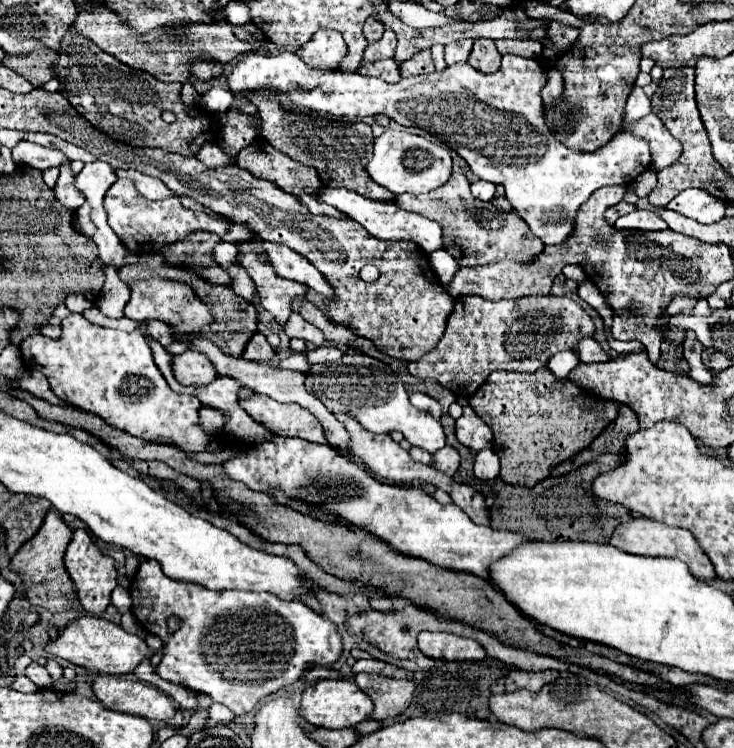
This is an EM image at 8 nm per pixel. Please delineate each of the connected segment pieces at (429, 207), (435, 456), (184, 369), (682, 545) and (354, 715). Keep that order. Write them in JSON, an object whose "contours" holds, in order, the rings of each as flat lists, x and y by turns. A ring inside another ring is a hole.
{"contours":[[[452,173,452,177,438,187,436,191,424,195,400,195,396,197,396,205,420,213,428,219,434,219,442,225,442,241,444,249,458,261,458,265,486,265,500,259,514,261,532,261,542,249,544,243,528,229,528,225,514,213,498,211,492,203,484,203,470,193,470,183,464,173]],[[446,445,440,451,432,453,432,463,430,465,434,469,438,469,438,471,442,471,442,473,446,473,446,475,452,477,456,473,458,465,460,465,460,455,458,455,456,449,452,449,452,447]],[[188,349,174,357,174,377,182,385,208,385,216,379,216,369,206,355]],[[632,517,628,523,622,523,614,529,612,537,610,537,610,545,626,551,626,553,634,553,634,555,648,555,648,557,678,557,684,563,688,563,688,567,692,569,692,575,696,575,702,581,708,581,712,577,716,577,714,567,710,563,710,559,706,557,706,553,700,549,698,541,692,537,692,533,688,533,688,529,682,527,672,527,648,517]],[[322,679,316,685,310,685,302,693,302,705,300,715,312,723,314,727,326,727,326,729,344,729,354,727,360,721,364,721,372,713,372,699,358,689,354,681,334,681,334,679]]]}

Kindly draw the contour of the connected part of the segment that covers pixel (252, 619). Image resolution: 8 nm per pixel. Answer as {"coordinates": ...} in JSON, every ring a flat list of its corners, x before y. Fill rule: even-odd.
{"coordinates":[[154,559,140,563,130,595,134,617,166,643,156,673,170,683,210,695,234,715,252,711,260,699,294,683,314,663,334,665,344,653,338,627,302,601,284,601,274,593,212,591,198,583,176,581,166,577],[170,617,180,621,174,633,168,631]]}

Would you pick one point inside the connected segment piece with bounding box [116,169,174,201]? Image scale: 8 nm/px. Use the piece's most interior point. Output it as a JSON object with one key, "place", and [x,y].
{"place":[152,188]}

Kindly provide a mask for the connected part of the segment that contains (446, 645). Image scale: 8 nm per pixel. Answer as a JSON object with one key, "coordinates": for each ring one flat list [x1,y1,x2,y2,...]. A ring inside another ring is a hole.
{"coordinates":[[422,631,418,635,418,647,426,657,444,661,482,661,486,651,480,643,468,637,458,637,452,633,430,633]]}

